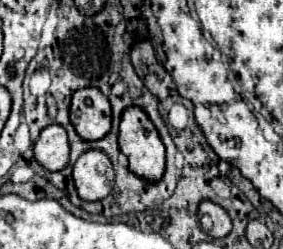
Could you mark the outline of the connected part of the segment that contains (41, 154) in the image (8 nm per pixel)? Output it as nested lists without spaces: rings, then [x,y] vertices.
[[[56,123],[44,127],[38,141],[34,143],[36,161],[44,165],[48,171],[60,171],[66,167],[68,155],[70,155],[70,147],[64,127]]]

